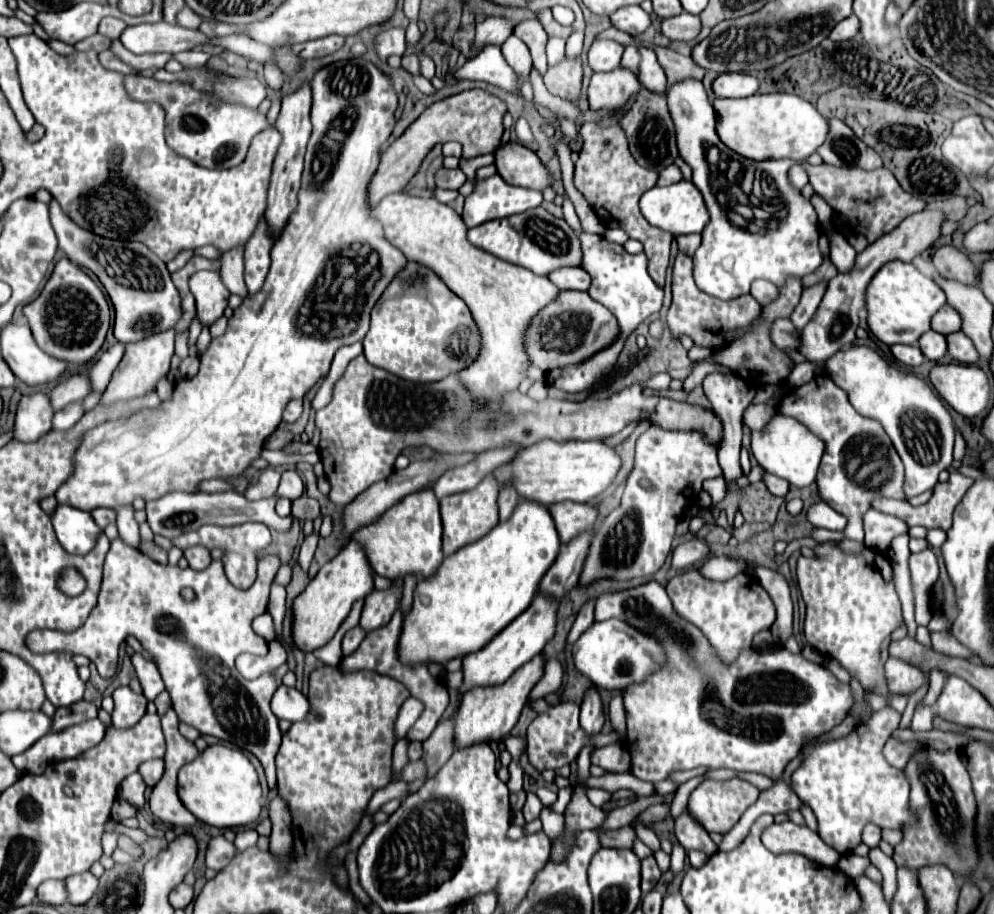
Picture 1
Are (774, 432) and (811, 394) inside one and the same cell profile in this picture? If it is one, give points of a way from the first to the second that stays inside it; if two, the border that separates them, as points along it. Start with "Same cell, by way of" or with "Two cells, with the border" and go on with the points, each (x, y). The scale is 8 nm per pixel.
Two cells, with the border (777, 413), (798, 420), (800, 424), (803, 424), (813, 435), (816, 435), (824, 442), (825, 450), (815, 483)

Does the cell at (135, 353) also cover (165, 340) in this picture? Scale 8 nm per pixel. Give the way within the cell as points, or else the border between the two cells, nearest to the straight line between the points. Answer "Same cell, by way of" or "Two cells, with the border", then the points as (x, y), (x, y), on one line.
Same cell, by way of (147, 357), (164, 351)

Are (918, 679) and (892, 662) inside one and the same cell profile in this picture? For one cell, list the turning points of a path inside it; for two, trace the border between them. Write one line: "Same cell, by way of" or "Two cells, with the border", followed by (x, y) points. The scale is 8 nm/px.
Same cell, by way of (906, 670)

